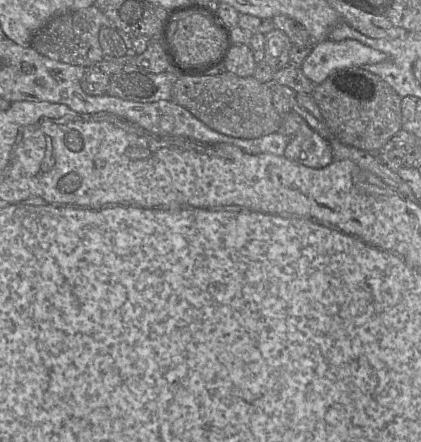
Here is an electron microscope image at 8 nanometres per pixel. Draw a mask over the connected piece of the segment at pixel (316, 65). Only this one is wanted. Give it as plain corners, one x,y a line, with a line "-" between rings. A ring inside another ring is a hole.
326,39
314,45
301,69
314,84
320,84
339,70
377,64
386,58
385,53
357,40
334,41

